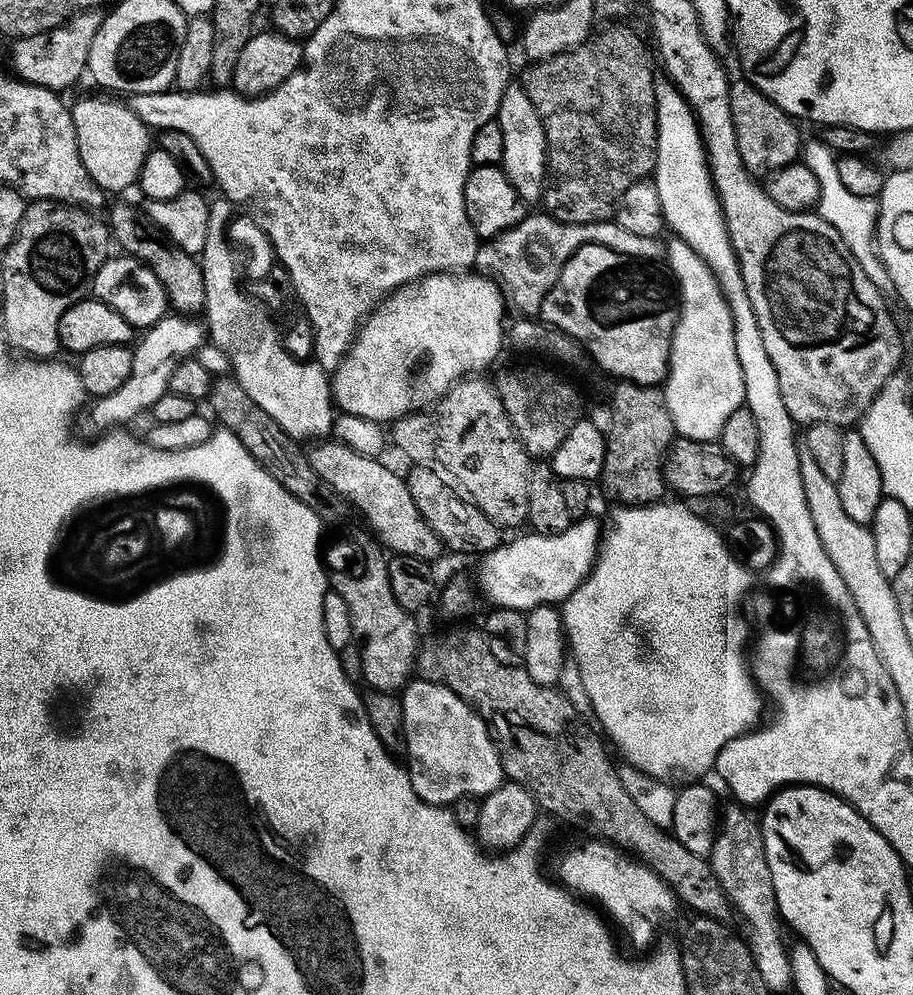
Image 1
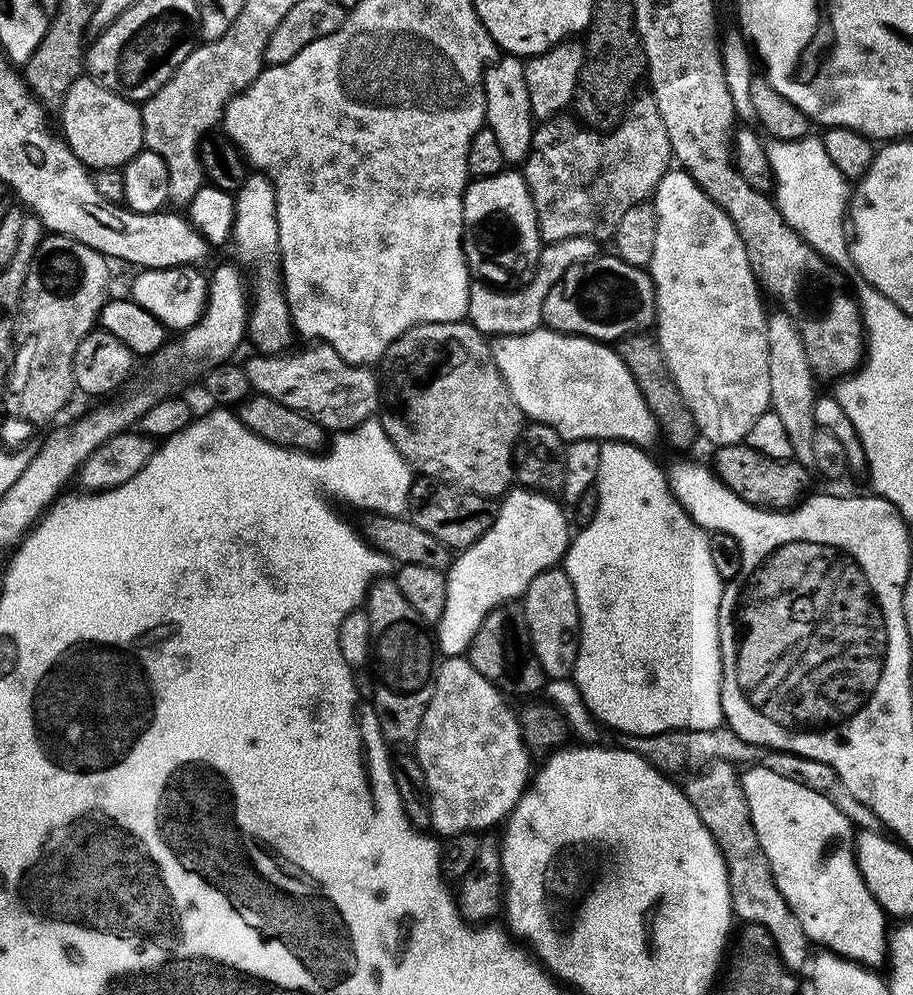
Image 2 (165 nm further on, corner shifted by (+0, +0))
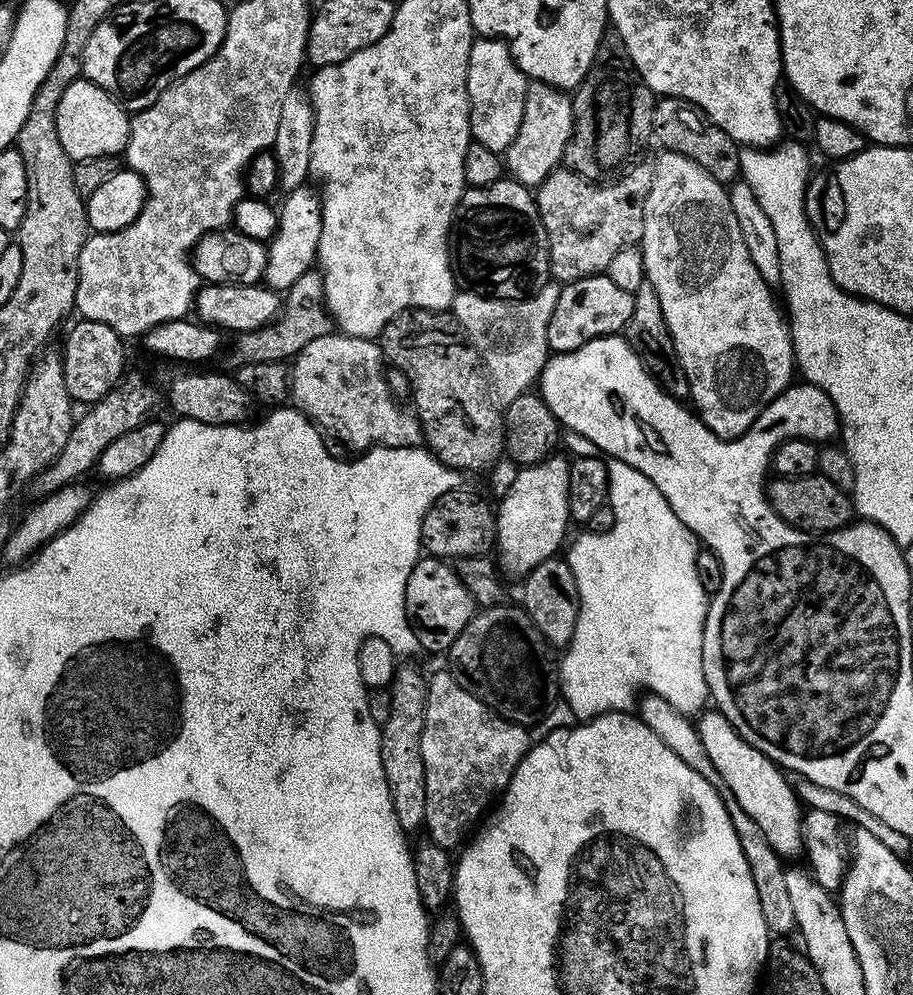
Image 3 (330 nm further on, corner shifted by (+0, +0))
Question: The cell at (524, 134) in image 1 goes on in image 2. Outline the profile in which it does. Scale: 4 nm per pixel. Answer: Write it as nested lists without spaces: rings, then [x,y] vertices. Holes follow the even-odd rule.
[[[504,54],[484,73],[484,119],[486,127],[494,130],[498,146],[509,165],[519,165],[532,149],[534,117],[527,94],[525,61],[521,57]]]

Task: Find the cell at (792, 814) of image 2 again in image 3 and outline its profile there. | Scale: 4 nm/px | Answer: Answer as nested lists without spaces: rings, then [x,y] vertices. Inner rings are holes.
[[[704,710],[699,713],[695,725],[702,744],[706,748],[706,754],[709,755],[718,774],[722,776],[726,786],[734,792],[735,798],[738,798],[738,803],[746,814],[758,824],[759,829],[765,835],[766,842],[777,855],[781,858],[800,856],[802,852],[800,835],[802,804],[794,788],[788,785],[787,778],[789,777],[770,757],[764,756],[757,748],[747,744],[732,729],[732,723],[720,711],[708,711]]]

